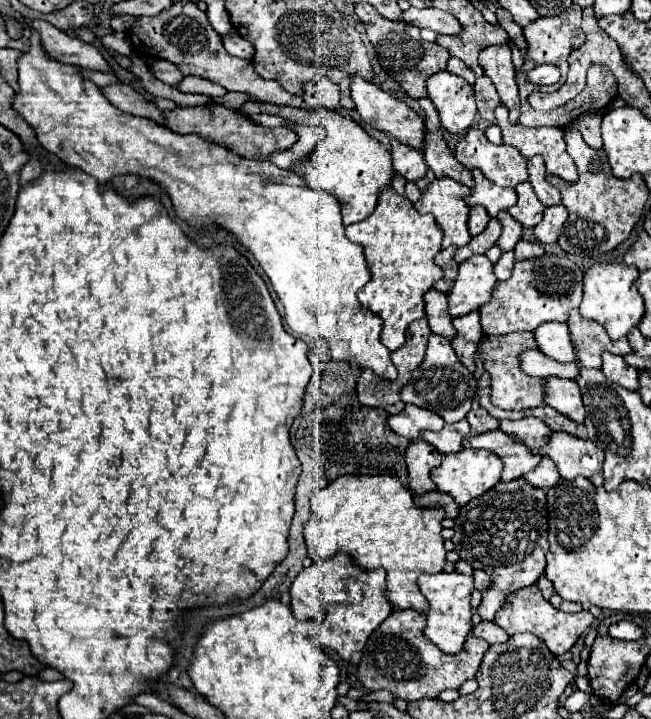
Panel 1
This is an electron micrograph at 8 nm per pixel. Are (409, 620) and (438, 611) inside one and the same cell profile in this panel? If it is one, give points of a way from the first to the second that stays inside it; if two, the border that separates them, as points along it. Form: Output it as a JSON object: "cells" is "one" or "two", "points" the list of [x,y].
{"cells":"two","points":[[425,613],[427,617],[427,625],[424,631],[425,636],[445,654],[453,655],[462,652],[463,648],[466,647],[467,638],[471,635]]}

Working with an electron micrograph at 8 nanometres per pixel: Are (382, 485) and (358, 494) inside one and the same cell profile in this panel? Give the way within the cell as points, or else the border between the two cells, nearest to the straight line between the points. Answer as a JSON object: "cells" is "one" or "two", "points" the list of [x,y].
{"cells":"one","points":[[370,488]]}

